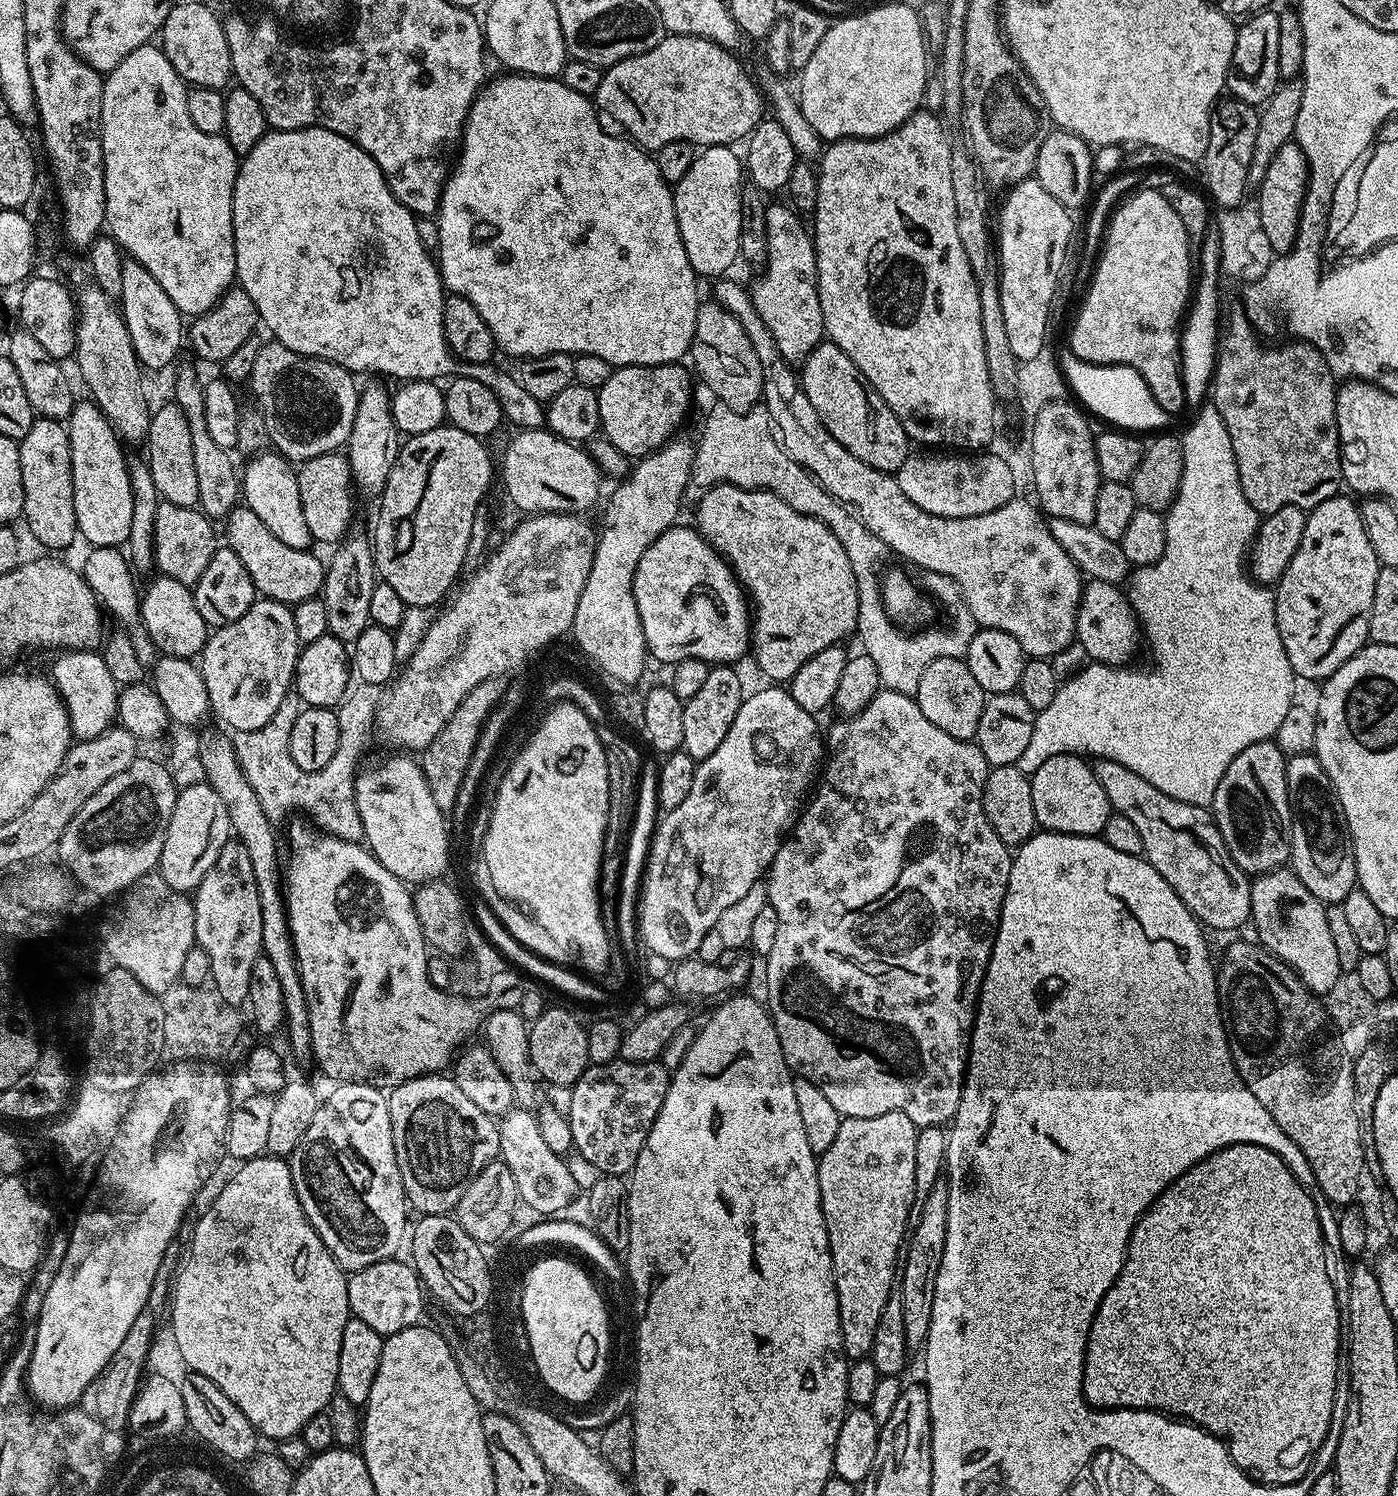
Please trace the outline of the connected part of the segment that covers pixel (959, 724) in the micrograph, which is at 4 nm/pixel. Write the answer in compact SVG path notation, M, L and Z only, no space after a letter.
M939 656L922 674L918 682L918 690L914 697L916 704L926 714L926 718L959 740L971 741L978 730L978 722L982 718L982 710L986 693L978 686L978 678L970 674L967 663L954 656Z

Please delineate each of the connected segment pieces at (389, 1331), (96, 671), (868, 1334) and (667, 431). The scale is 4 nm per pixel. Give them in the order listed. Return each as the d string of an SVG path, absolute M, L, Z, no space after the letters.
M400 1258L383 1260L348 1276L349 1313L355 1319L366 1322L366 1326L378 1330L378 1334L385 1338L398 1334L398 1330L412 1328L422 1320L420 1315L424 1312L426 1294L416 1270L406 1264Z
M93 651L68 652L50 671L57 691L68 709L68 720L72 723L72 734L77 741L93 740L113 727L118 716L118 687L116 676L106 670L106 660Z
M901 1112L874 1118L849 1116L841 1119L830 1150L818 1158L816 1173L836 1279L840 1333L844 1354L849 1358L871 1353L878 1318L882 1318L888 1296L894 1291L906 1225L918 1196L914 1182L917 1131L917 1124Z
M677 362L674 364L626 364L620 367L617 367L612 373L610 382L606 382L606 386L602 386L598 390L598 395L600 398L600 426L603 432L603 435L606 439L616 447L621 455L627 458L643 458L646 456L651 456L653 452L659 452L661 448L665 447L673 439L672 436L676 432L676 427L684 420L684 415L688 412L688 407L692 404L692 380L694 384L694 376L687 367L683 368L683 363Z

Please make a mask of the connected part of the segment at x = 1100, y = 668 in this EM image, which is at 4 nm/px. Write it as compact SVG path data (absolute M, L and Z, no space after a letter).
M1248 500L1245 504L1184 504L1184 508L1168 509L1166 514L1172 517L1172 524L1166 520L1164 522L1166 546L1164 547L1164 557L1157 562L1160 568L1155 568L1153 564L1152 572L1143 572L1141 568L1136 568L1135 570L1140 573L1140 580L1136 580L1136 592L1130 588L1126 592L1129 600L1136 596L1136 605L1132 607L1134 611L1140 608L1136 613L1136 619L1144 616L1143 620L1148 620L1148 629L1144 632L1152 632L1150 640L1156 640L1156 648L1151 652L1160 652L1160 660L1164 660L1164 672L1168 672L1168 676L1148 676L1144 670L1132 670L1129 676L1112 676L1112 672L1104 672L1104 664L1095 662L1088 664L1092 672L1087 672L1085 667L1081 667L1079 670L1084 676L1080 675L1078 671L1076 674L1080 680L1069 675L1068 679L1072 681L1072 684L1064 680L1058 694L1054 694L1054 700L1050 702L1050 706L1046 706L1046 710L1036 713L1030 742L1026 742L1026 750L1022 750L1022 758L1018 758L1016 763L1018 770L1029 774L1034 773L1038 770L1038 766L1042 766L1042 762L1046 758L1057 756L1067 750L1073 754L1087 754L1092 758L1118 762L1122 766L1126 766L1126 770L1134 770L1134 774L1146 778L1146 782L1150 782L1150 786L1158 786L1158 790L1162 790L1162 794L1166 794L1170 798L1178 798L1178 802L1208 808L1214 798L1214 790L1218 790L1218 782L1222 782L1222 774L1226 774L1226 770L1234 762L1234 758L1238 754L1242 754L1242 750L1246 750L1251 744L1262 740L1272 740L1275 737L1282 720L1294 707L1292 698L1294 683L1290 680L1292 667L1290 658L1286 658L1286 646L1282 646L1282 634L1268 632L1268 628L1264 628L1264 624L1260 624L1260 628L1256 628L1256 624L1252 624L1252 620L1256 620L1256 616L1248 616L1248 586L1252 580L1246 575L1245 569L1244 572L1240 569L1240 559L1242 561L1245 559L1246 549L1253 537L1257 535L1257 532L1252 529L1252 514L1255 511L1256 508L1250 506Z

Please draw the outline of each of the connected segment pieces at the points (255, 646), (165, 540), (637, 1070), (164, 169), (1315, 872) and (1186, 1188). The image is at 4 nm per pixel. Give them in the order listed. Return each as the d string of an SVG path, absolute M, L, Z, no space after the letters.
M257 599L256 603L234 622L217 627L208 637L203 652L198 657L198 667L204 679L205 692L208 695L208 707L211 715L217 716L224 724L232 727L233 733L258 730L270 722L278 702L289 695L294 684L296 658L302 645L296 638L292 608L279 604L276 600Z
M161 501L156 505L153 524L153 563L165 576L194 586L205 572L216 549L213 524L209 517L193 508L174 506Z
M621 1059L611 1064L592 1064L571 1085L572 1097L568 1100L566 1119L572 1135L572 1147L588 1162L592 1163L600 1174L623 1177L631 1173L636 1165L638 1154L648 1137L652 1123L662 1110L662 1102L668 1093L669 1069L660 1062L636 1063Z
M149 42L126 54L102 80L100 145L104 151L104 219L107 231L112 231L111 239L132 251L129 253L135 260L170 294L170 302L174 302L180 313L195 318L215 308L236 280L232 191L238 157L223 134L206 134L194 126L186 106L186 81L174 70L163 47L154 45Z
M1289 755L1285 766L1287 780L1288 802L1291 808L1290 825L1290 868L1296 877L1314 894L1314 898L1321 900L1325 906L1340 906L1351 892L1357 887L1356 852L1352 848L1352 837L1347 827L1342 823L1338 805L1330 791L1326 770L1316 761L1315 755Z
M1231 1144L1228 1148L1220 1148L1218 1151L1213 1152L1212 1155L1205 1158L1205 1160L1198 1161L1197 1164L1192 1166L1189 1172L1183 1172L1174 1183L1170 1184L1166 1191L1157 1196L1156 1201L1152 1203L1148 1209L1145 1210L1143 1216L1134 1226L1132 1236L1128 1239L1128 1253L1124 1255L1124 1265L1122 1270L1118 1274L1118 1278L1110 1286L1110 1290L1106 1290L1106 1294L1102 1298L1102 1302L1098 1306L1096 1316L1092 1320L1090 1326L1090 1332L1088 1334L1088 1345L1086 1346L1086 1352L1082 1361L1082 1367L1084 1367L1084 1385L1082 1385L1082 1391L1084 1399L1088 1401L1094 1409L1122 1409L1122 1408L1134 1408L1134 1409L1151 1409L1157 1414L1167 1414L1172 1418L1179 1418L1181 1421L1190 1421L1191 1418L1196 1418L1196 1426L1201 1427L1205 1432L1212 1433L1214 1430L1214 1398L1226 1398L1222 1402L1228 1402L1228 1398L1232 1398L1234 1402L1234 1392L1238 1392L1238 1388L1244 1388L1242 1382L1246 1380L1252 1380L1254 1382L1254 1388L1256 1392L1262 1392L1260 1388L1262 1386L1282 1386L1278 1388L1276 1392L1280 1392L1282 1400L1286 1398L1288 1400L1288 1408L1286 1408L1286 1440L1290 1442L1286 1446L1286 1468L1284 1468L1284 1474L1288 1478L1295 1478L1296 1480L1302 1479L1308 1470L1302 1470L1302 1466L1308 1468L1312 1464L1312 1461L1316 1458L1316 1451L1324 1444L1324 1439L1328 1436L1330 1430L1330 1422L1332 1421L1332 1411L1334 1410L1334 1402L1336 1401L1336 1385L1338 1383L1338 1377L1336 1375L1342 1372L1342 1304L1336 1301L1336 1288L1332 1285L1332 1276L1328 1273L1328 1260L1324 1257L1324 1232L1320 1229L1320 1212L1316 1209L1316 1204L1312 1201L1312 1196L1306 1189L1300 1185L1300 1180L1294 1173L1288 1169L1288 1164L1283 1160L1283 1155L1280 1152L1271 1152L1266 1150L1262 1146L1257 1144Z

